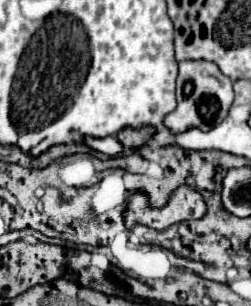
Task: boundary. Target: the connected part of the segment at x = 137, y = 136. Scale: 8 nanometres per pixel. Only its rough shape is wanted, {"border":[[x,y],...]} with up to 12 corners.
{"border":[[125,128],[117,134],[125,148],[141,148],[155,128]]}

